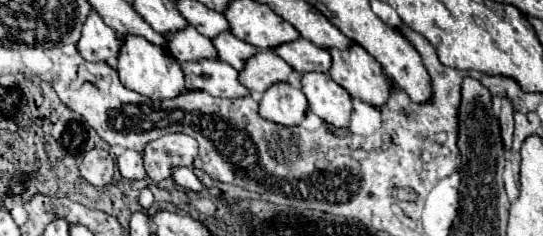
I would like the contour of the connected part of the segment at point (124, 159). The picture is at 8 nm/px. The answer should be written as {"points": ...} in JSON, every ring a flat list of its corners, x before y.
{"points":[[124,150,118,158,118,170,124,178,128,180,142,180,146,176,146,170,144,170,144,160,142,160,142,154,134,152,134,150]]}

